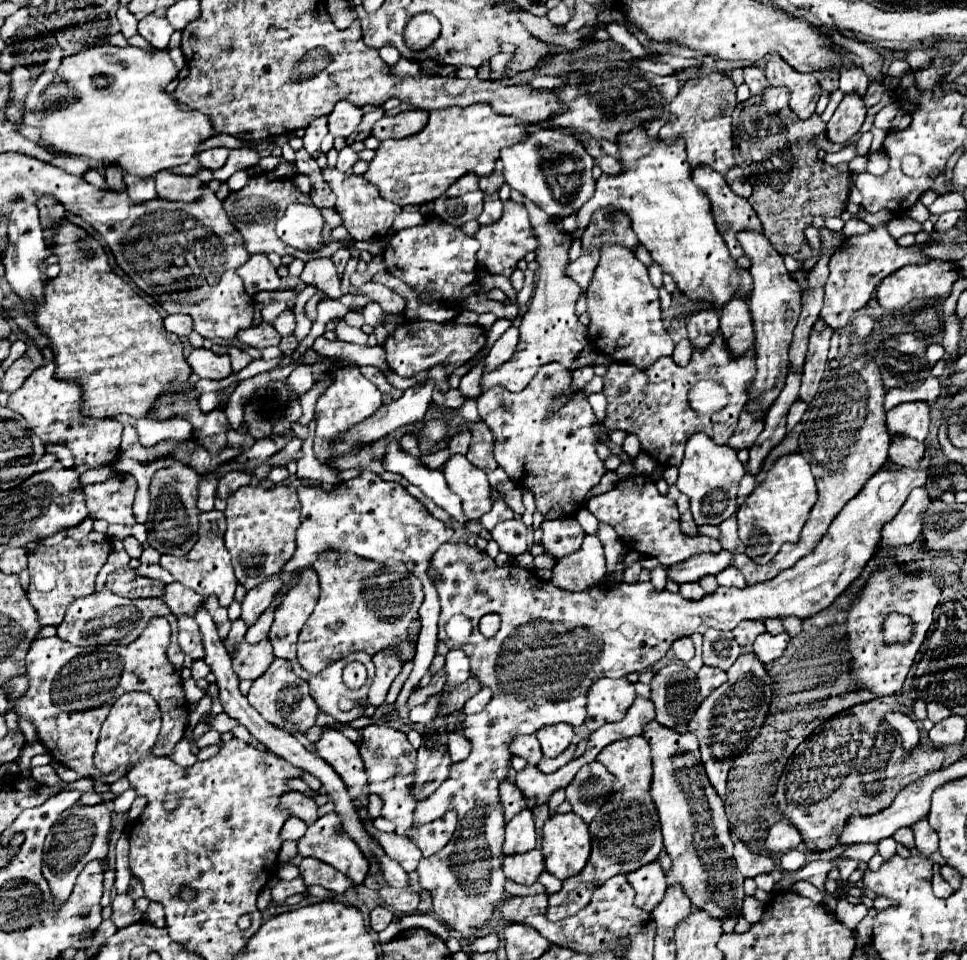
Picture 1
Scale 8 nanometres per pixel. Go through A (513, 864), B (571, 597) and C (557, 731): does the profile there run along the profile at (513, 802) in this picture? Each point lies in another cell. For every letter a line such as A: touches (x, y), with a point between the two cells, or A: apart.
A: apart
B: touches (500, 800)
C: apart

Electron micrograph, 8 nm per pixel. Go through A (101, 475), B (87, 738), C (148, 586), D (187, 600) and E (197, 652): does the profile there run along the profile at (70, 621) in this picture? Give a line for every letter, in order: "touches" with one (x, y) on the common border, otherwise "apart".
A: apart
B: touches (116, 643)
C: touches (130, 598)
D: touches (168, 607)
E: touches (176, 623)

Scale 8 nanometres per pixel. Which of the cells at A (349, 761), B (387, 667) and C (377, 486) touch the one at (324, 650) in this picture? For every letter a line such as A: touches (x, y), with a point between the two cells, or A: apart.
A: apart
B: touches (390, 648)
C: touches (379, 563)

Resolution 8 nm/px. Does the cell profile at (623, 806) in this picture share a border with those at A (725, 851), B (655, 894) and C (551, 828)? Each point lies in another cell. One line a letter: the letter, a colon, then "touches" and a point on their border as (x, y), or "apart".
A: touches (650, 794)
B: touches (642, 866)
C: touches (587, 859)

